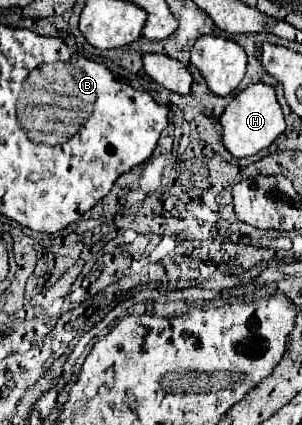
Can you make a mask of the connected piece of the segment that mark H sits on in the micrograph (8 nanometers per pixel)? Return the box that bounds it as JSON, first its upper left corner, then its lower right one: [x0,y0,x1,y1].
[221,83,285,157]

